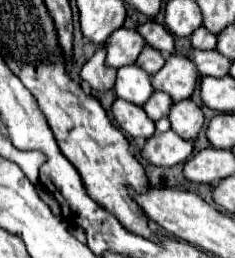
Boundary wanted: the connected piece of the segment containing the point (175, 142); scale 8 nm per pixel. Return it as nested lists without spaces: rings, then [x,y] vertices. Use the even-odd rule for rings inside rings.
[[[168,130],[162,134],[154,134],[146,140],[140,150],[142,158],[154,166],[176,166],[186,162],[192,154],[192,142],[182,140],[176,132]]]

